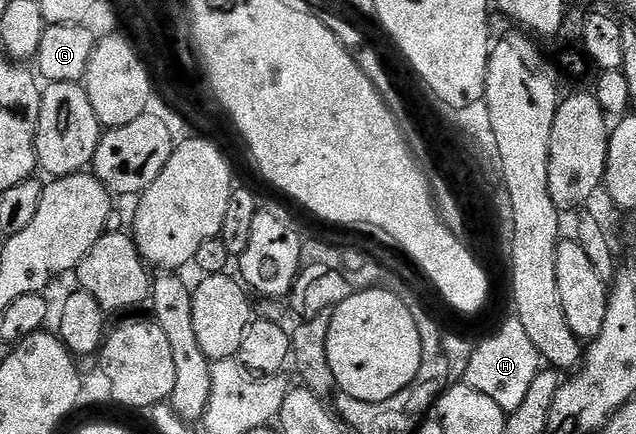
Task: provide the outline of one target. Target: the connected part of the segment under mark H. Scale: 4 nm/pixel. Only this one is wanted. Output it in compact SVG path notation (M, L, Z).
M509 319L491 337L478 341L472 351L471 362L464 378L464 384L472 387L472 391L480 391L480 395L488 395L496 407L500 407L508 415L524 403L528 396L528 387L532 387L532 379L540 372L540 358L536 347L532 347L532 339L524 332L524 326L517 319Z

